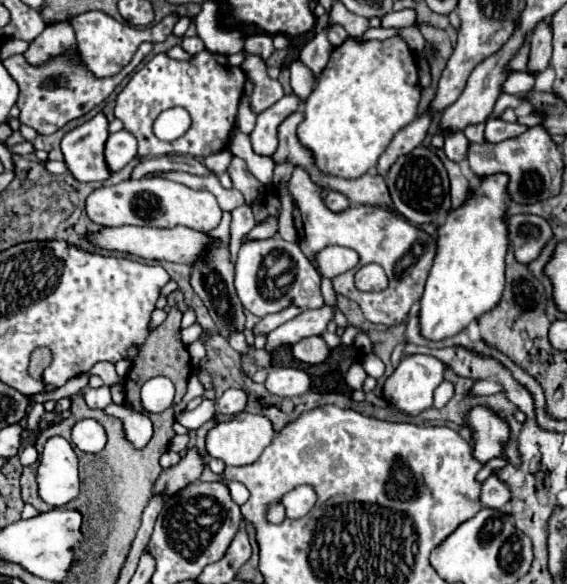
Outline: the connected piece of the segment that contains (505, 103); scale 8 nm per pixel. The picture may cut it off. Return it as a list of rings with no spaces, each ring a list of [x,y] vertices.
[[[502,93],[500,97],[498,97],[498,101],[496,101],[496,105],[494,105],[494,111],[492,111],[492,119],[496,119],[496,117],[500,117],[506,109],[516,109],[518,105],[522,105],[524,103],[524,97],[522,95],[518,95],[518,97],[508,97],[506,93]]]

